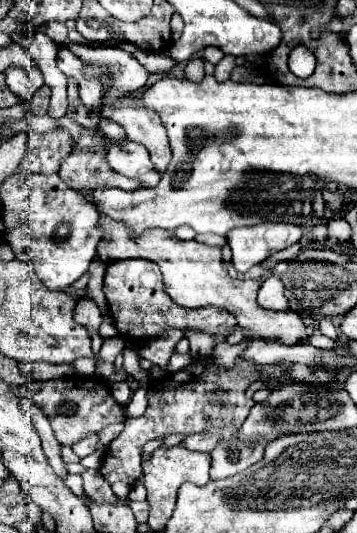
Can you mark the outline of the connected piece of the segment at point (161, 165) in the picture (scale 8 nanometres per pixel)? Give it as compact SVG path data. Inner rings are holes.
M101 106L99 112L105 118L119 122L133 142L143 144L151 154L151 162L161 174L167 170L167 164L171 160L171 148L167 140L167 130L155 110L147 110L143 106L141 108Z

